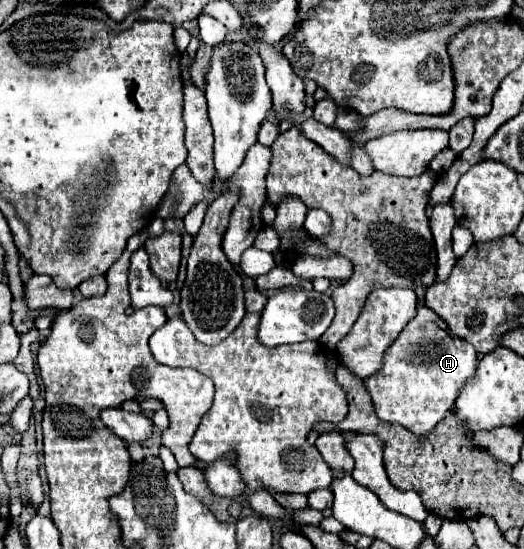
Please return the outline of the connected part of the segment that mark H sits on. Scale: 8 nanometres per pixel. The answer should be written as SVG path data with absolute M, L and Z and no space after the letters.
M419 305L415 319L407 323L407 327L399 333L399 337L393 341L393 345L385 351L385 363L375 377L365 379L367 391L373 397L375 413L385 423L397 423L409 429L415 435L427 435L433 431L433 427L453 409L455 399L459 395L459 389L463 383L473 377L477 371L477 353L473 345L467 345L467 341L451 335L445 321L435 315L429 307Z

